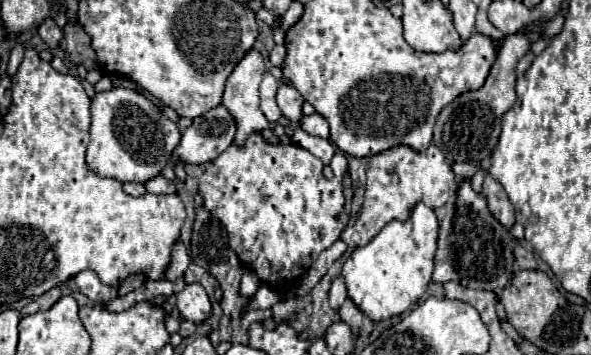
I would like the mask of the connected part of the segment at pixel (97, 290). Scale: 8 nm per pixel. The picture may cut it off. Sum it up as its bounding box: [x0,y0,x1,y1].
[73,271,117,305]

